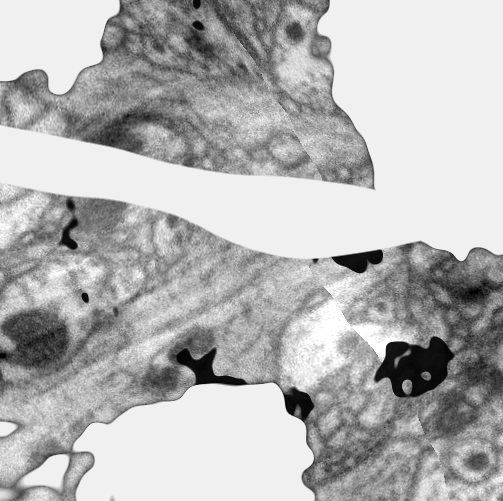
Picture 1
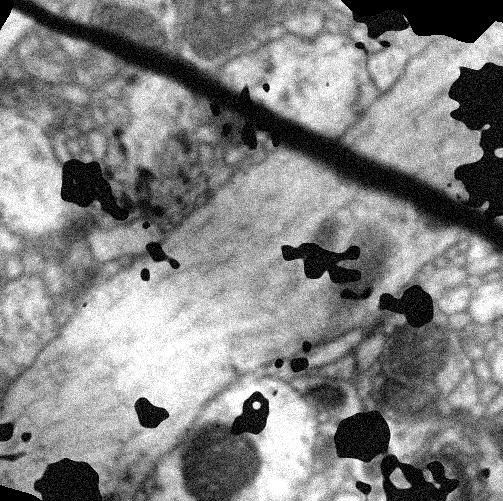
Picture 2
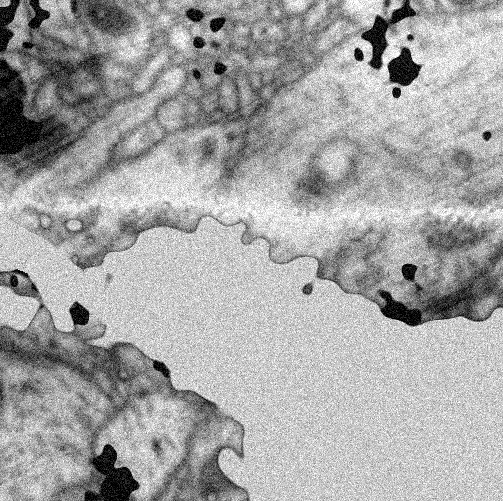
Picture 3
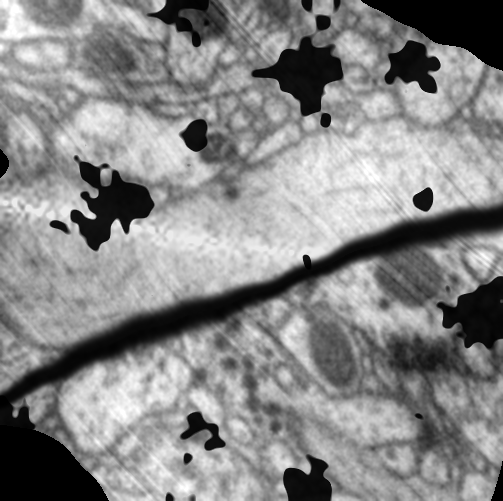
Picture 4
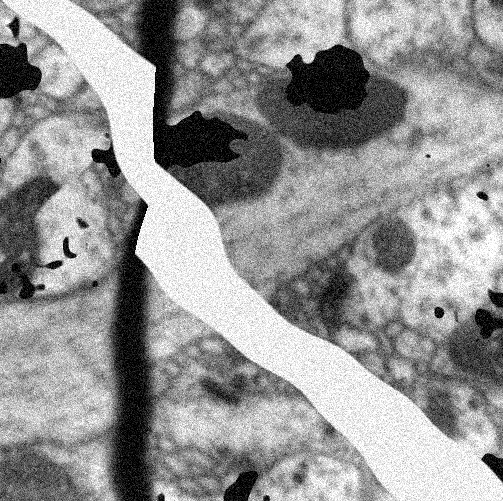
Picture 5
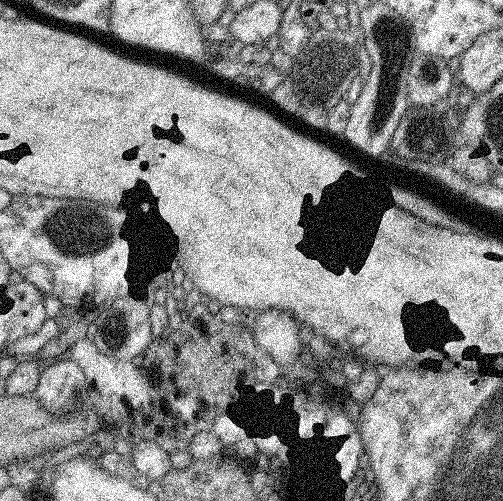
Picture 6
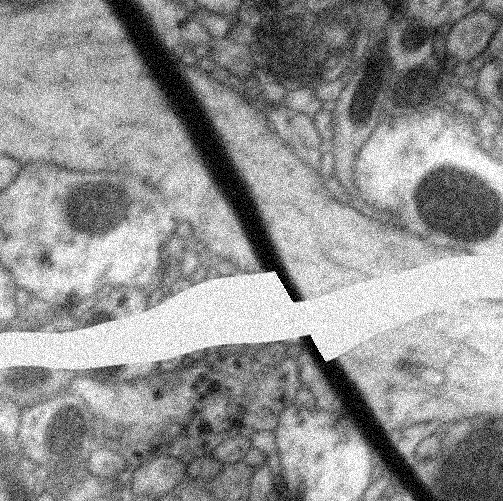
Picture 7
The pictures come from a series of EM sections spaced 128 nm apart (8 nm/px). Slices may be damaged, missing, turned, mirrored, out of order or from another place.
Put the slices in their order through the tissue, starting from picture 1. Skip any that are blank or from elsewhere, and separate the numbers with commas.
1, 3, 4, 6, 7, 2, 5

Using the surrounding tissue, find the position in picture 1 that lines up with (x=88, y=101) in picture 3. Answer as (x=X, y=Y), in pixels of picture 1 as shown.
(x=471, y=385)

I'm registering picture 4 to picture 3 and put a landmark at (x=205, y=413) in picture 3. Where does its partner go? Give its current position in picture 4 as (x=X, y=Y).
(x=157, y=375)

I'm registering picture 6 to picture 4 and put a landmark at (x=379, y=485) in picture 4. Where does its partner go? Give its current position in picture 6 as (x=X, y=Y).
(x=63, y=412)

